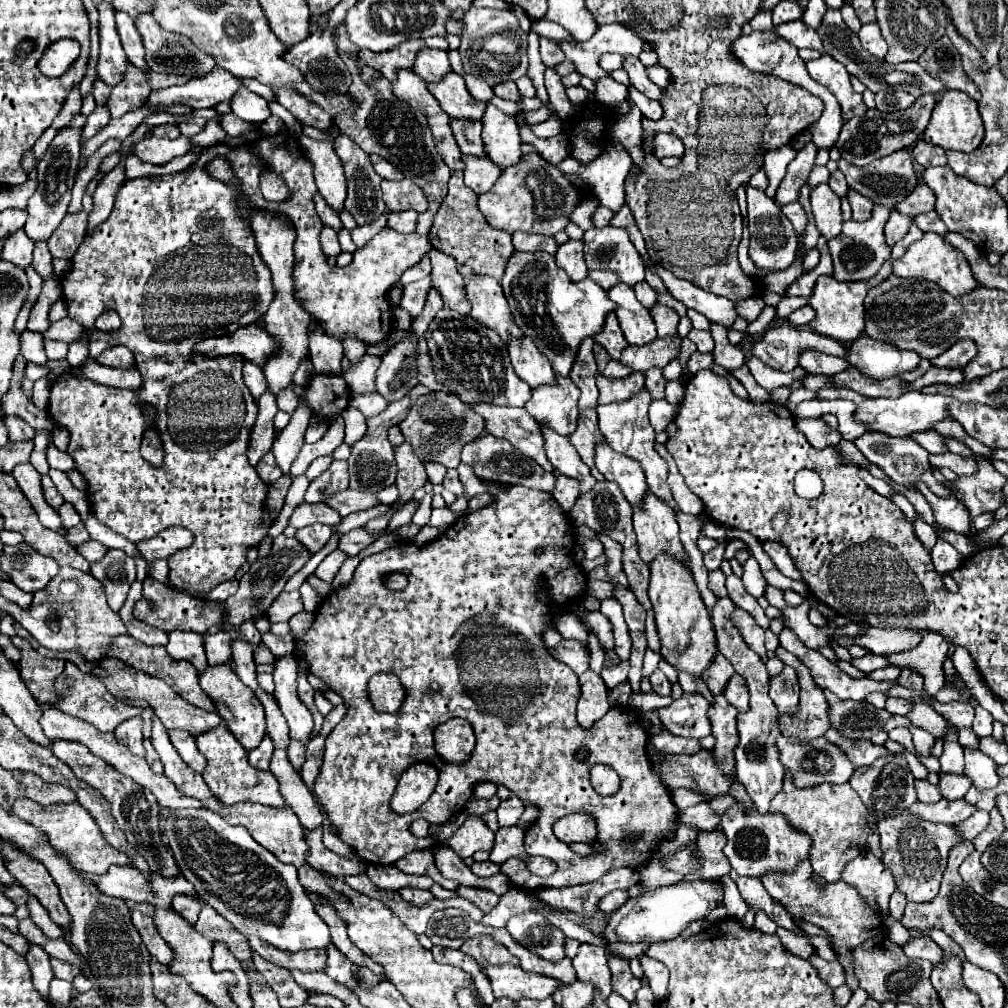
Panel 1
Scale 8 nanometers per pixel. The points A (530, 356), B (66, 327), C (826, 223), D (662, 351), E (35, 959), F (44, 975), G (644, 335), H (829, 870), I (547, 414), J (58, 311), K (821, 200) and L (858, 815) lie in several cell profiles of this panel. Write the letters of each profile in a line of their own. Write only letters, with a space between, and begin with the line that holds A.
A
B
C K
D
E F
G
H L
I
J

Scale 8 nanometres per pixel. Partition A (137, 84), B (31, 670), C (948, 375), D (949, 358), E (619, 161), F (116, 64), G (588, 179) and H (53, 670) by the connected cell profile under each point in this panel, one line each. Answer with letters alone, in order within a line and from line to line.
A
B H
C
D
E G
F

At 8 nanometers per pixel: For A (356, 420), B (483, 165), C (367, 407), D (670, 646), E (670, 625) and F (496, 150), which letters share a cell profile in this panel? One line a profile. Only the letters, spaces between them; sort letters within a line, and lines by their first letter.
A
B
C
D E
F

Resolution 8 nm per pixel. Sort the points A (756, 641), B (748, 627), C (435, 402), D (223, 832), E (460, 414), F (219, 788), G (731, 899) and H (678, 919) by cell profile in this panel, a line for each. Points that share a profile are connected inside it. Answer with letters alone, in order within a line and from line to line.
A B
C E
D
F
G
H

